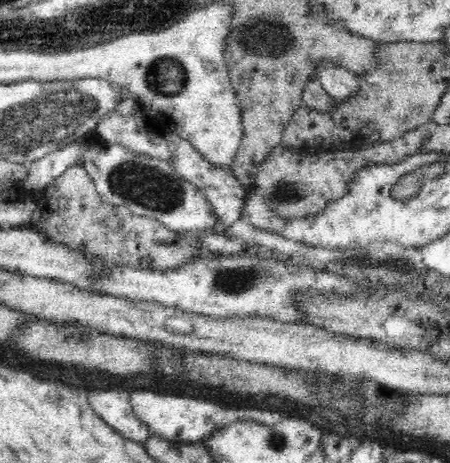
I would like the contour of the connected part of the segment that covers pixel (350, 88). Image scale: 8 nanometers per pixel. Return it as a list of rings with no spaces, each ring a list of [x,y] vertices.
[[[323,61],[319,68],[315,73],[318,76],[317,81],[336,103],[343,103],[355,93],[359,93],[360,81],[351,71],[335,65],[332,61]]]

